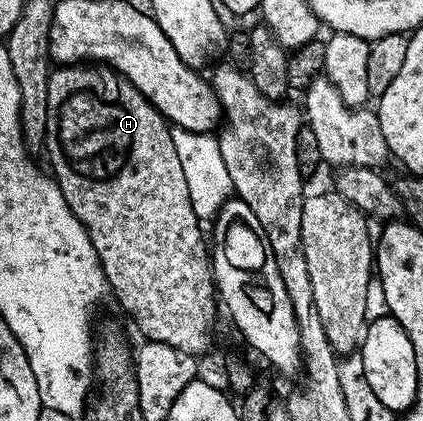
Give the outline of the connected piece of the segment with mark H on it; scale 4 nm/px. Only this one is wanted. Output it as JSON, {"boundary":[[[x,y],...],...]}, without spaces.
{"boundary":[[[60,65],[49,74],[48,96],[46,97],[46,129],[44,130],[43,150],[48,151],[50,174],[62,189],[62,197],[66,197],[66,205],[82,221],[94,249],[98,253],[98,261],[106,273],[106,281],[110,288],[111,298],[120,302],[120,307],[132,318],[132,323],[144,334],[143,338],[150,343],[170,345],[170,349],[178,349],[187,355],[203,357],[212,343],[212,314],[218,311],[217,289],[212,278],[212,260],[210,247],[206,242],[206,231],[202,228],[202,220],[194,213],[194,205],[190,201],[190,185],[186,185],[186,173],[182,173],[182,161],[178,161],[178,149],[172,140],[174,131],[167,119],[141,91],[134,89],[126,77],[122,77],[110,67],[103,65]]]}

